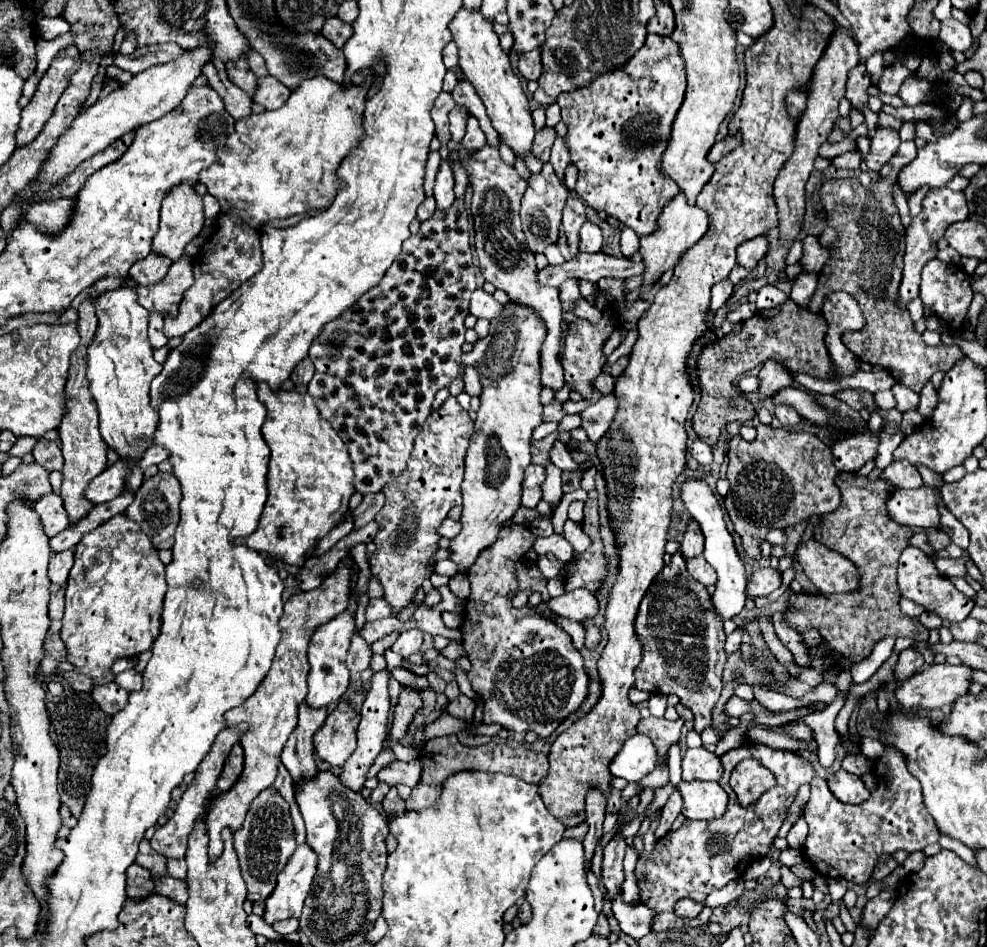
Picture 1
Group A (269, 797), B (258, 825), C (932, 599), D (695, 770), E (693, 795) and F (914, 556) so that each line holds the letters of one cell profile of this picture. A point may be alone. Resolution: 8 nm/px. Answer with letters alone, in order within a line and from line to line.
A B
C F
D
E

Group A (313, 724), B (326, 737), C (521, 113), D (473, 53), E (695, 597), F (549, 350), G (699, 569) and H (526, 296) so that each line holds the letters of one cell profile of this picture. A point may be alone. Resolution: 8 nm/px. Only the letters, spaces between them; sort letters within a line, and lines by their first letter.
A
B
C D
E
F H
G

